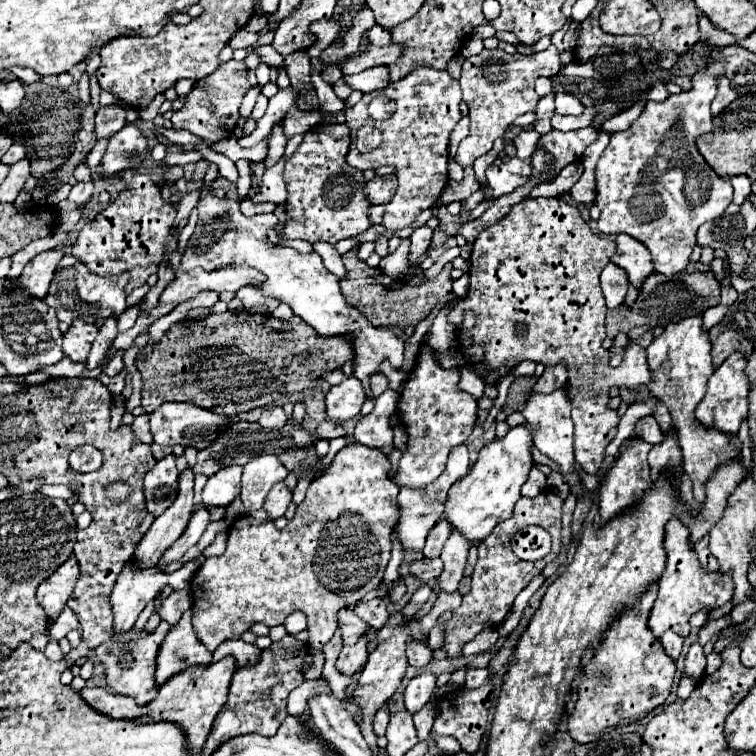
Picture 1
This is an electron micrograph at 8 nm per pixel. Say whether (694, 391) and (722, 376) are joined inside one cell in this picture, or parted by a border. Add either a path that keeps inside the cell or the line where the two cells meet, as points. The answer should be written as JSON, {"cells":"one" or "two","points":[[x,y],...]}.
{"cells":"two","points":[[715,367],[707,381],[706,395],[698,404],[698,407],[695,407],[695,415],[700,424],[717,428],[726,434],[736,436]]}

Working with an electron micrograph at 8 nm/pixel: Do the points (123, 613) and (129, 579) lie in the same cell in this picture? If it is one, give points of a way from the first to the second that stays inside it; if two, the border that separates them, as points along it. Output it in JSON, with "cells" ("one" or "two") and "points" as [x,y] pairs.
{"cells":"one","points":[[123,599]]}

